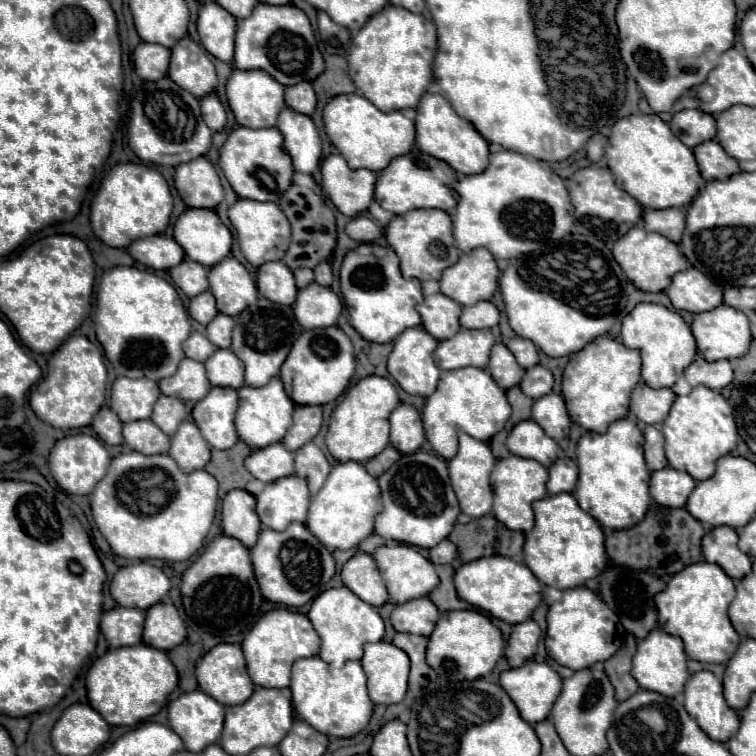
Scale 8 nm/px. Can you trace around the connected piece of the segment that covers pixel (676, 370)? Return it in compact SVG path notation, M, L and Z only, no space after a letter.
M639 303L631 313L625 315L621 327L621 341L631 349L641 351L641 375L643 381L653 389L673 387L677 377L691 365L697 353L697 343L691 333L691 327L683 321L677 311L671 311L657 303Z

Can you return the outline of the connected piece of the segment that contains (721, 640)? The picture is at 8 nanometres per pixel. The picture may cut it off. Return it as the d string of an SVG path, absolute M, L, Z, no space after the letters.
M699 561L675 573L667 587L657 593L655 605L659 627L675 637L681 637L691 659L703 663L727 663L739 645L739 635L733 629L727 607L735 597L735 585L727 573L713 563Z

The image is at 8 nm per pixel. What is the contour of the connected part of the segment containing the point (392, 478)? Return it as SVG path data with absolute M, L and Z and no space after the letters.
M415 451L403 455L391 469L379 477L383 511L375 517L375 533L399 543L431 549L447 539L461 513L457 497L447 475L447 461L439 455Z

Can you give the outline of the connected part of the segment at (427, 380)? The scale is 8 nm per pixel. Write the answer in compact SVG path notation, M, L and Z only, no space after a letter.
M411 327L405 329L397 339L395 339L395 347L389 355L389 373L391 377L401 385L403 391L411 393L411 395L421 395L421 397L429 397L439 383L439 367L433 361L433 351L437 347L437 339L433 335L429 335L423 327Z

